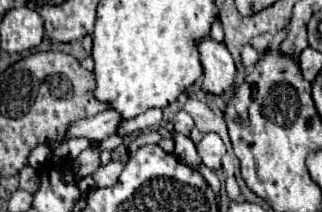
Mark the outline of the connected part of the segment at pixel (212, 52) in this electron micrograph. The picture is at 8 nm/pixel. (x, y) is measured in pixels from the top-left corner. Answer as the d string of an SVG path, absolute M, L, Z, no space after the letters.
M208 35L208 37L202 37L196 41L196 49L200 53L200 63L204 69L202 89L206 93L214 93L214 95L220 95L226 89L230 89L230 85L234 83L236 65L234 65L230 51L226 49L226 45L214 41Z

